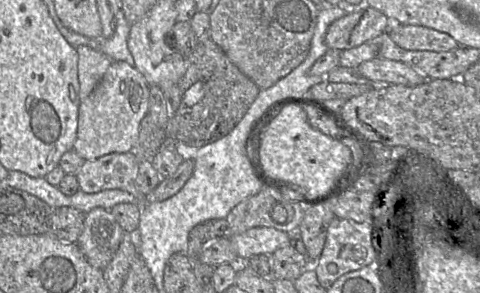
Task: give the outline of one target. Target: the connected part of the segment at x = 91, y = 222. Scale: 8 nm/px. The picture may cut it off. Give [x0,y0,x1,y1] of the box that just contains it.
[77,207,125,270]

